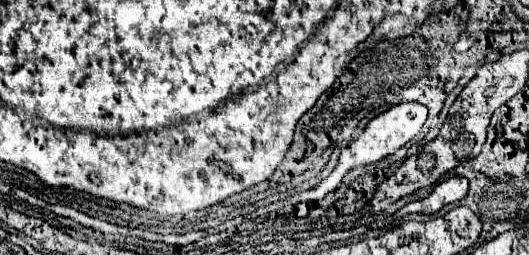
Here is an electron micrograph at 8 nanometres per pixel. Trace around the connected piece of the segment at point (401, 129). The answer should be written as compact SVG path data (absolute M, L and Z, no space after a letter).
M406 101L406 103L394 105L394 107L390 107L388 111L376 115L376 117L368 123L368 127L364 129L364 133L362 133L354 143L350 143L350 147L346 147L346 149L342 151L342 155L340 155L340 159L338 159L338 169L334 169L327 178L322 180L314 188L297 195L296 202L316 202L328 193L336 191L336 187L342 183L344 175L346 175L350 169L354 169L354 167L364 167L364 165L372 165L372 163L380 161L380 159L390 157L392 153L396 153L400 147L404 147L410 139L414 139L414 137L420 133L422 125L424 125L424 121L426 121L426 115L428 115L426 107L420 105L420 103L414 103L414 101Z

